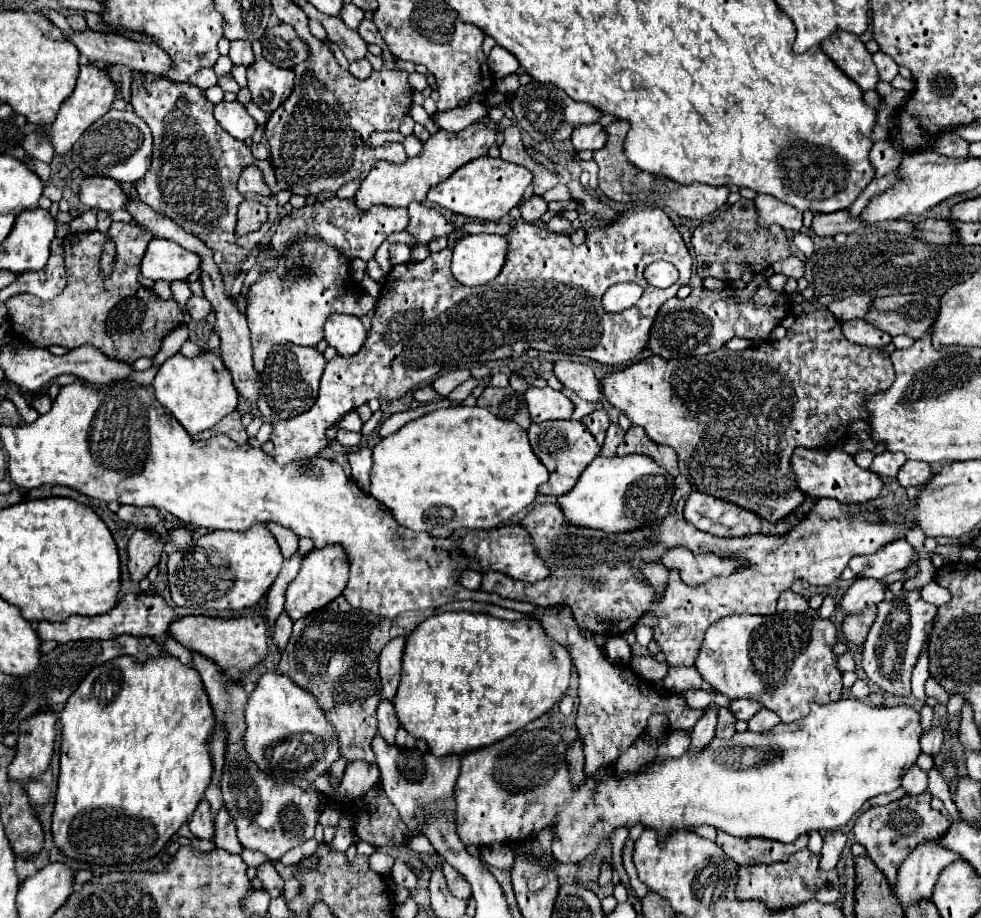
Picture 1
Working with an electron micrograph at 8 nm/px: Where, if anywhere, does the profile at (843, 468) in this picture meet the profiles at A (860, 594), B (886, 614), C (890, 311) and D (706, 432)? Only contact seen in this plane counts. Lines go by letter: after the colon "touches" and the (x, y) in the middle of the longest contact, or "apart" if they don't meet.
A: apart
B: apart
C: apart
D: touches (792, 468)

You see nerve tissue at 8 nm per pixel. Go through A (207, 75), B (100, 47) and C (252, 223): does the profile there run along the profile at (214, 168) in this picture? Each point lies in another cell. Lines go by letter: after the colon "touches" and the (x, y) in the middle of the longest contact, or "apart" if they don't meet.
A: touches (196, 85)
B: touches (147, 71)
C: touches (251, 231)

